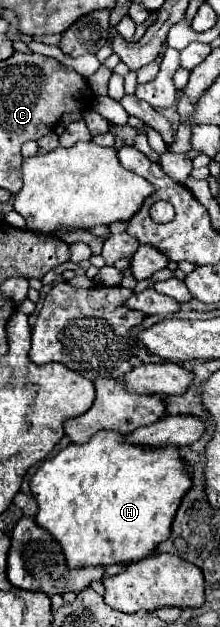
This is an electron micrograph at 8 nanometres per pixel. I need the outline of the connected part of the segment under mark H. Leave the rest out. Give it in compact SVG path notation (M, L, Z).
M100 431L88 443L72 443L46 459L30 479L30 491L38 503L34 519L44 531L52 533L54 541L62 545L68 569L136 563L148 557L158 543L170 537L170 525L178 503L186 489L190 489L190 477L184 469L184 461L176 447L140 449L122 441L122 433Z

